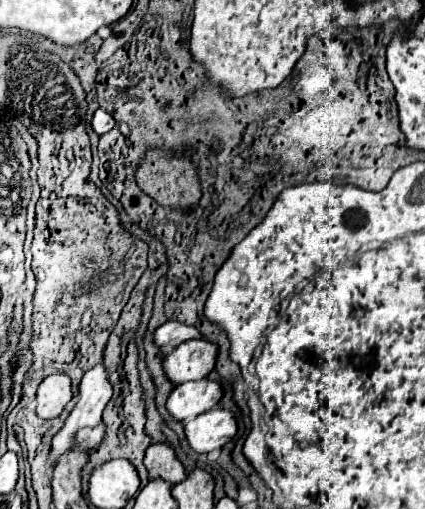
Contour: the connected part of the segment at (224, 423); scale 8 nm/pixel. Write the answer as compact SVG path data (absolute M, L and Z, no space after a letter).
M209 410L185 424L185 438L191 450L207 454L225 446L237 432L237 422L229 410Z

